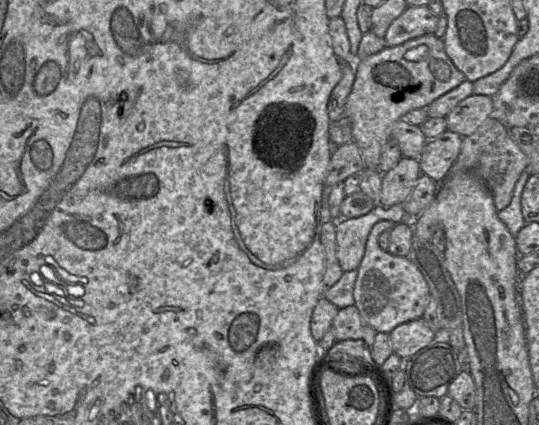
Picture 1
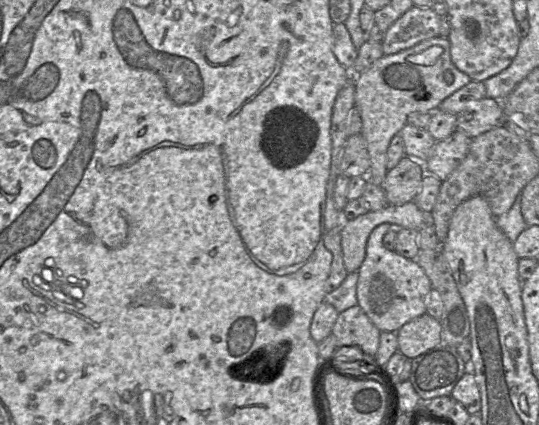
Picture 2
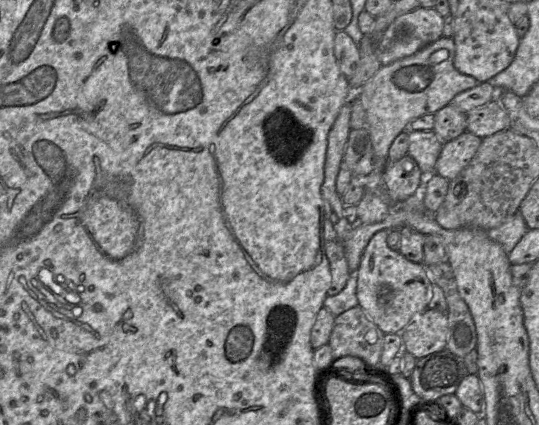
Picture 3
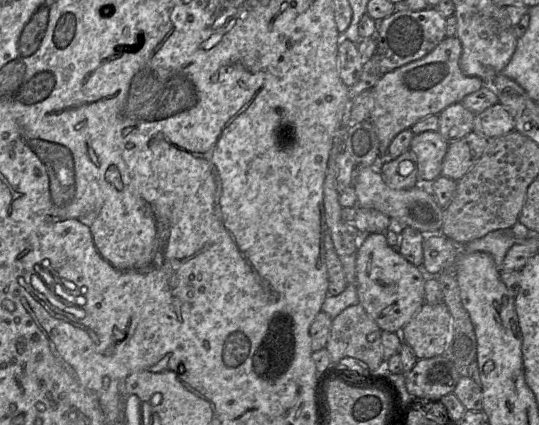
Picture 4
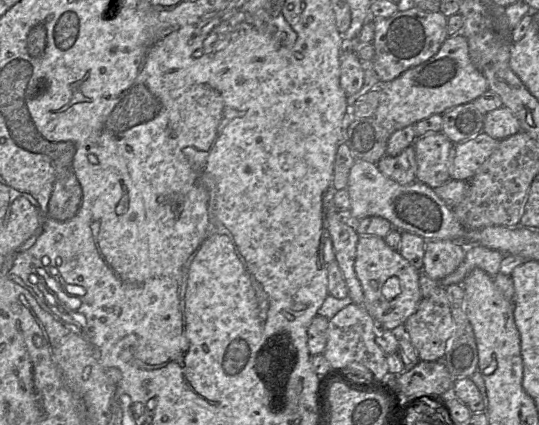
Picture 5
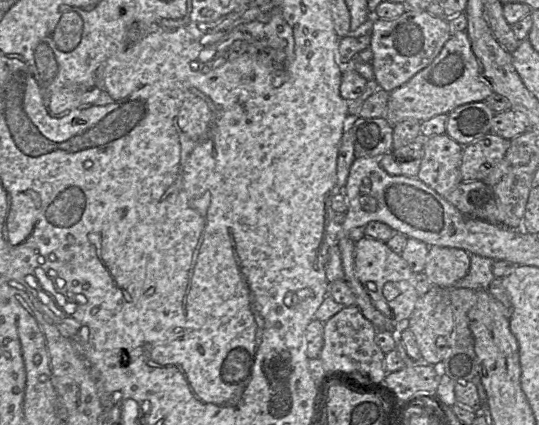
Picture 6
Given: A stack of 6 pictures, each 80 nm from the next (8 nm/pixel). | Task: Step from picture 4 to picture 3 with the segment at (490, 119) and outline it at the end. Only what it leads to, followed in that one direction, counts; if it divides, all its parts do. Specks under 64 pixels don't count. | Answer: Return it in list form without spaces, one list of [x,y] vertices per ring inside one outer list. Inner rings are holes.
[[[496,97],[490,102],[466,113],[466,131],[485,138],[509,129],[510,118]]]

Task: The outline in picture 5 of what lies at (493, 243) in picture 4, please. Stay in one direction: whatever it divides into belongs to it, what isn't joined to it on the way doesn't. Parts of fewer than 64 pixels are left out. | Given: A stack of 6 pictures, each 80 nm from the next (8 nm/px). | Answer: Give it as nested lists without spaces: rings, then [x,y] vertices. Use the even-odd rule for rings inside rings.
[[[481,245],[468,246],[465,258],[459,267],[438,282],[443,287],[451,284],[462,284],[465,277],[475,268],[484,270],[494,278],[499,272],[503,256],[502,252]]]

